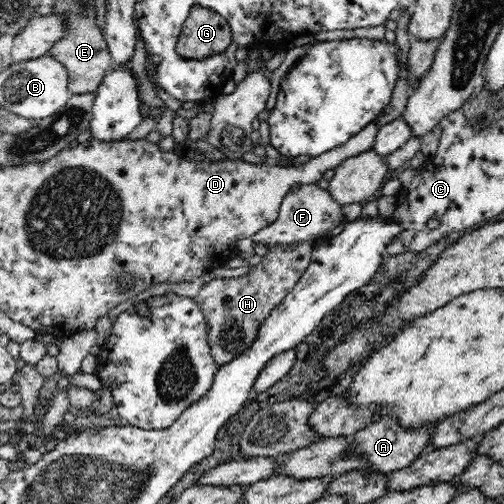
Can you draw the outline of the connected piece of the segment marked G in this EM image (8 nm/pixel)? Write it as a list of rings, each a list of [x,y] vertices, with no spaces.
[[[196,4],[190,8],[175,49],[182,59],[203,59],[226,50],[232,39],[231,26],[221,14]]]

